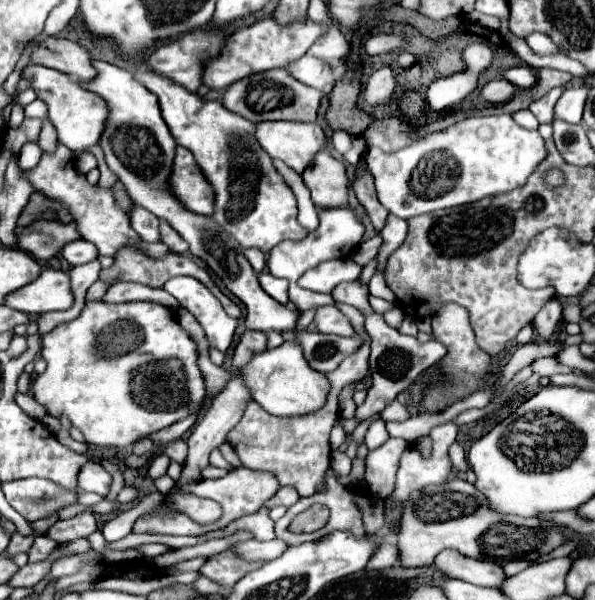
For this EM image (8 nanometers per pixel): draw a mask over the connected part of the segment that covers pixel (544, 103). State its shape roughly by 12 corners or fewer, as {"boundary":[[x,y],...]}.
{"boundary":[[562,86],[534,100],[528,110],[544,122],[552,122],[554,104]]}

